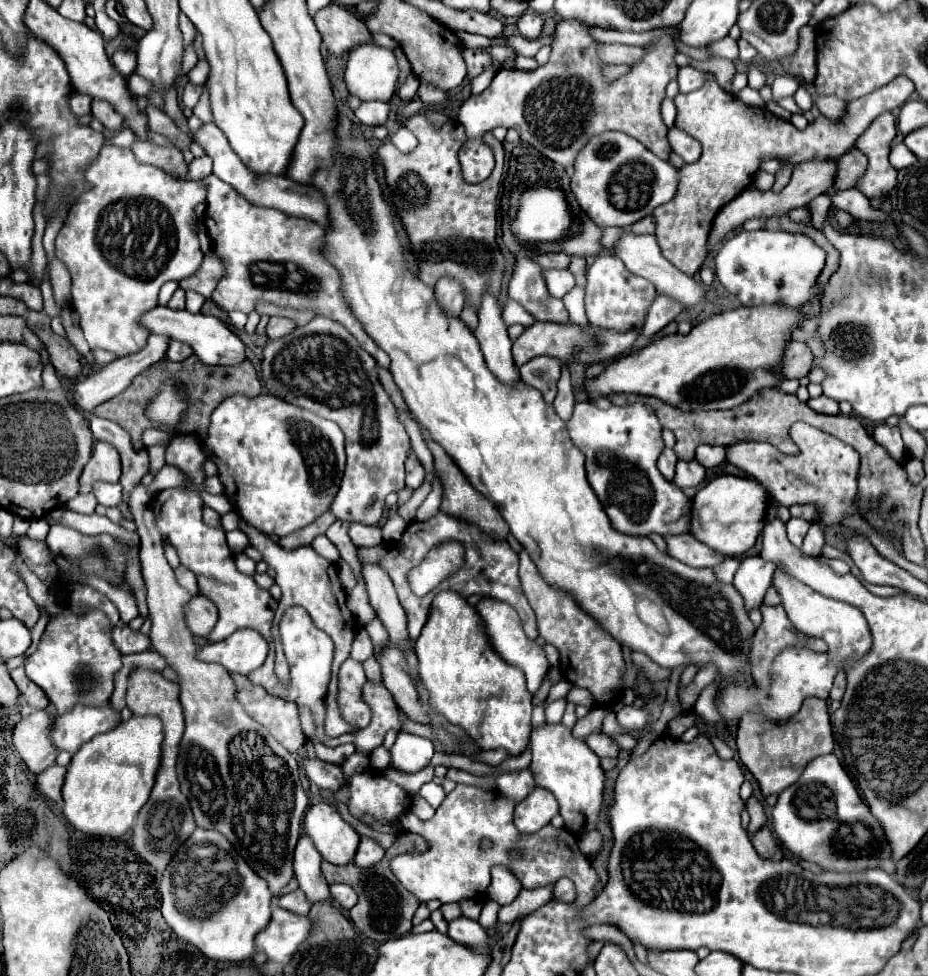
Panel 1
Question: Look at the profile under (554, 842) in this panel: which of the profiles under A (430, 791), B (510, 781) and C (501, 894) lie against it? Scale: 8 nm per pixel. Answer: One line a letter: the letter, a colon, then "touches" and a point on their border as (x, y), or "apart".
A: touches (441, 802)
B: touches (506, 796)
C: touches (509, 869)

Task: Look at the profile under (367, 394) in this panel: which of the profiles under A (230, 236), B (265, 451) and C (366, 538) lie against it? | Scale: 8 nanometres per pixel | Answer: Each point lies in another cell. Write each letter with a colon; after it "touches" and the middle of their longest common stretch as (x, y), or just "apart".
A: touches (351, 335)
B: touches (325, 419)
C: touches (365, 523)

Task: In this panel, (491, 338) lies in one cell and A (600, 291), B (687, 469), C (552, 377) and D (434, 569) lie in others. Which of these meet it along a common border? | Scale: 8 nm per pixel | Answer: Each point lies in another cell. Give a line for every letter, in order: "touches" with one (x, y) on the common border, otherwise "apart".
A: apart
B: apart
C: touches (519, 373)
D: apart

